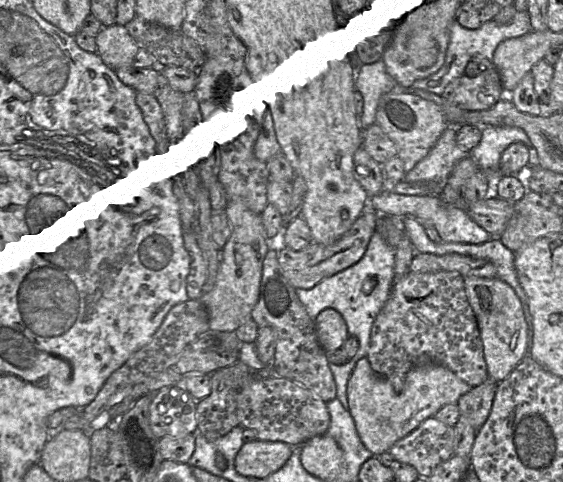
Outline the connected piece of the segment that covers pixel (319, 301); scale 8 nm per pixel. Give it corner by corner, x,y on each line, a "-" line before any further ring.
375,230
370,238
365,253
357,263
335,275
323,279
311,289
295,289
295,293
299,301
310,319
314,320
316,316
324,309
334,309
343,317
349,335
356,337
359,342
359,348
355,356
348,363
344,365
329,363
329,368
332,372
336,384
336,398
348,411
349,406
347,397
347,384
357,361
361,358
365,358
368,354
372,325
377,315
381,311
382,307
386,303
387,299
389,298
390,292
392,290
395,256
395,248
391,247
384,240
384,238

